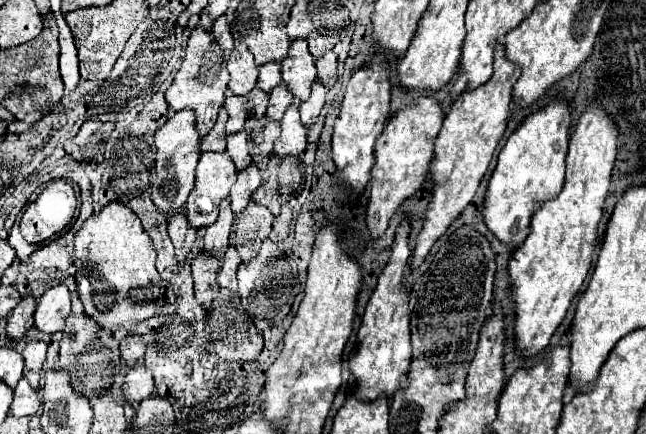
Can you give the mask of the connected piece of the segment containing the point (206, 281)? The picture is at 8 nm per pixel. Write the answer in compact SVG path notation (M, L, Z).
M216 257L214 259L192 259L190 267L192 267L194 291L196 291L198 303L210 301L214 297L214 293L204 293L204 285L210 285L210 281L216 279L218 265L220 265L220 259L216 259Z

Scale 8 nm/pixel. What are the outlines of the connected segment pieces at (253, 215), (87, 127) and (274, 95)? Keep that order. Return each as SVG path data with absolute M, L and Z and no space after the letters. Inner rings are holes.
M250 203L234 219L230 245L234 245L242 261L248 263L258 255L262 241L270 235L270 229L272 229L272 213L258 203Z
M86 121L80 127L78 135L64 143L64 149L68 155L72 155L78 161L102 163L110 133L112 133L112 123Z
M284 81L280 85L276 85L270 91L270 103L268 103L268 111L266 117L270 121L280 121L284 117L284 109L292 103L292 93L290 89L284 85Z

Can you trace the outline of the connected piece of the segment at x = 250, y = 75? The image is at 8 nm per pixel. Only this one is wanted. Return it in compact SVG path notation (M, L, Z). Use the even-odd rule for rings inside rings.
M244 43L236 45L230 51L230 55L226 59L226 67L230 73L228 87L232 89L234 95L246 95L256 87L258 65L254 63L254 57Z

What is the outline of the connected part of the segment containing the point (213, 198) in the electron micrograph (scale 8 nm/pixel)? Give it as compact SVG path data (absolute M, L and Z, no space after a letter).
M202 153L196 167L196 187L186 201L192 227L202 229L216 221L220 201L228 197L236 173L234 161L230 161L226 153Z

